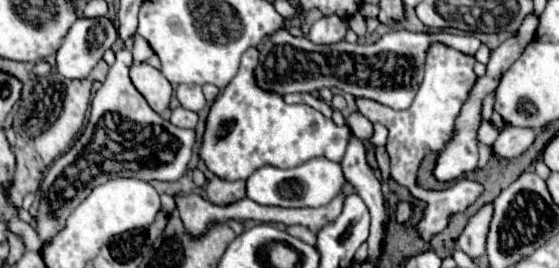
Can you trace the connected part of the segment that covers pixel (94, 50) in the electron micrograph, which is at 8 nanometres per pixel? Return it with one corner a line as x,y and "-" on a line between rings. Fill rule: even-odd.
79,18
67,32
61,48
57,50
55,68
63,78
81,80
103,58
105,50
117,38
117,30
107,18

